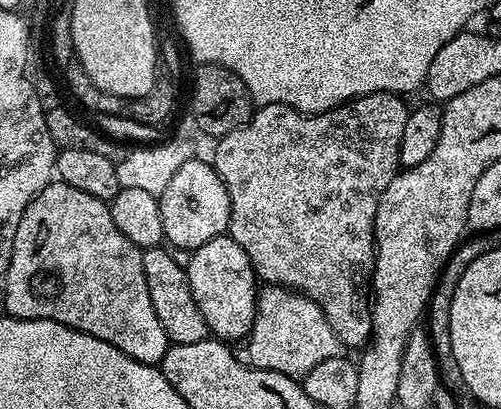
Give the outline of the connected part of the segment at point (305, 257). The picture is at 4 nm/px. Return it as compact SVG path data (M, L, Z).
M372 92L360 96L358 100L350 100L326 112L296 112L286 104L263 104L254 111L242 128L236 128L216 141L217 149L213 152L211 163L219 178L227 186L227 194L231 202L231 218L229 219L228 235L251 258L253 270L257 273L258 281L265 284L279 284L282 288L291 288L311 298L323 310L327 322L331 322L331 330L344 342L346 349L361 350L369 343L373 334L373 306L371 303L371 281L373 278L373 223L379 206L381 191L391 182L399 171L399 142L403 138L403 126L407 126L407 118L411 111L410 105L405 105L400 95L395 92Z

